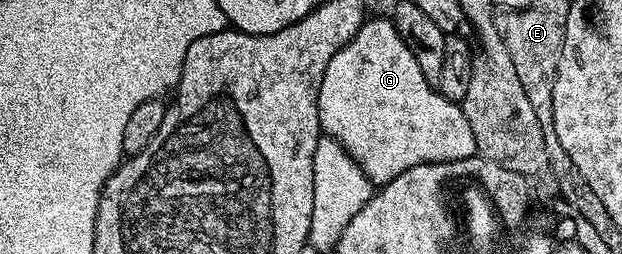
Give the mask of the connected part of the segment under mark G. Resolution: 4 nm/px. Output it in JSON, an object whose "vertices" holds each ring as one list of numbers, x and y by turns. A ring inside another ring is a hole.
{"vertices":[[388,16,377,17,374,21,373,18,366,20,365,24,359,27,356,35,341,46,341,50,333,56,331,63,327,63,327,71,323,71,323,79,319,83,317,106,319,107,322,134,336,139,355,159,355,163,359,163,359,167,377,187,386,185,388,181,395,179,395,175,399,175,411,167,422,165,428,161,442,160,441,145,445,145,449,141,449,109,451,109,451,103,442,93,437,92,434,86,429,85,427,79,423,79,423,71,419,71,419,63,415,63,415,55,411,55,407,43,403,43,403,39,398,35,397,29]]}

